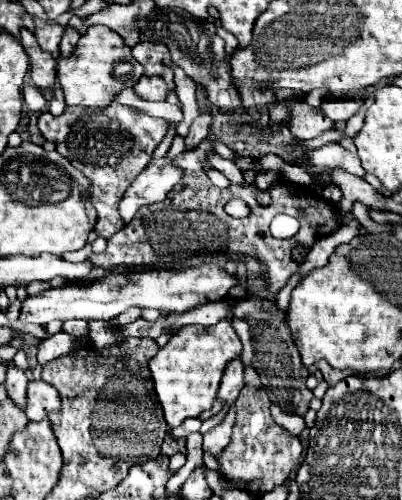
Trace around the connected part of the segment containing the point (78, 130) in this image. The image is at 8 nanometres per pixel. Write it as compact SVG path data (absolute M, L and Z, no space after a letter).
M112 103L106 109L66 109L66 113L58 117L44 111L38 119L38 129L46 141L56 145L56 151L62 157L90 179L88 199L98 211L94 231L100 237L110 239L122 229L120 215L116 213L116 201L120 201L124 189L128 189L134 177L144 169L144 165L148 165L152 151L168 131L166 121L138 113L132 107Z

